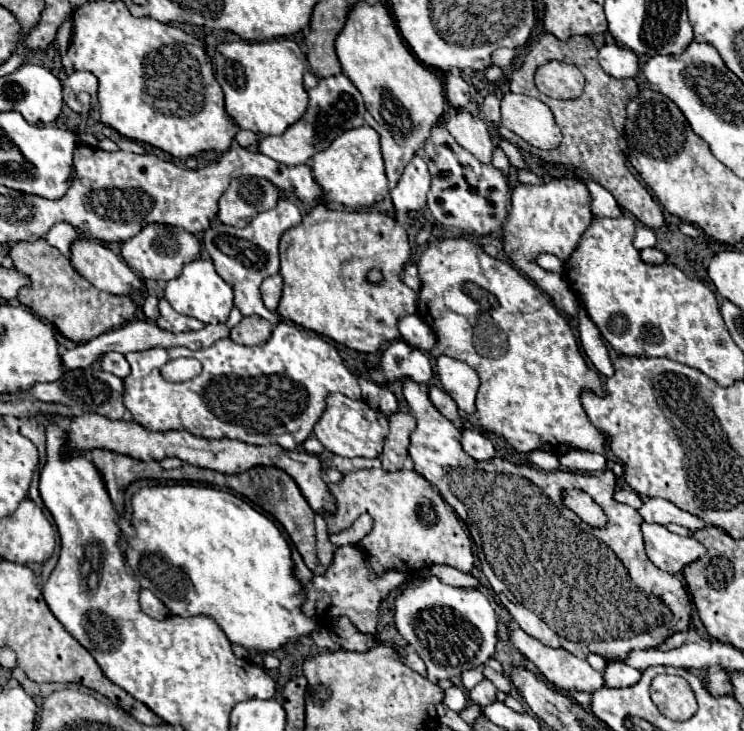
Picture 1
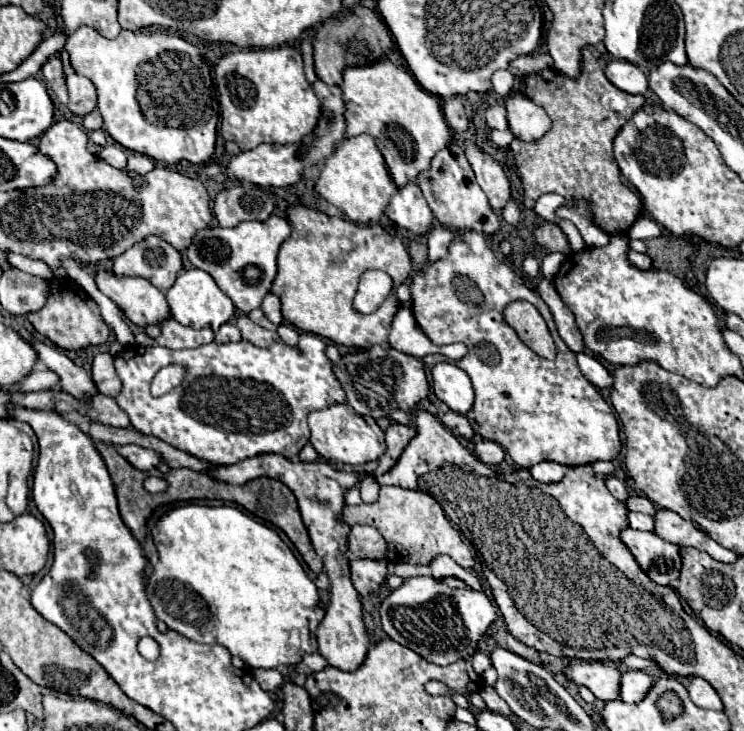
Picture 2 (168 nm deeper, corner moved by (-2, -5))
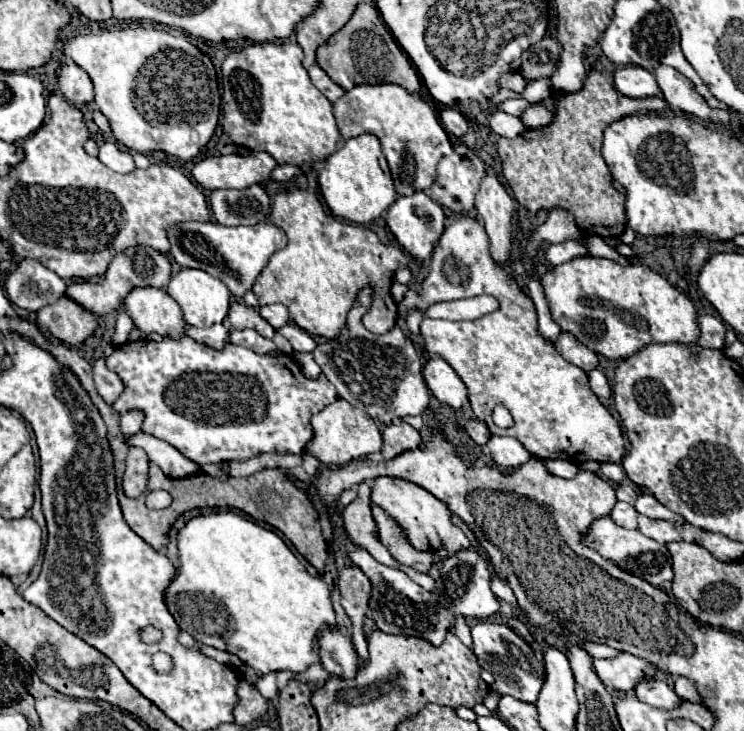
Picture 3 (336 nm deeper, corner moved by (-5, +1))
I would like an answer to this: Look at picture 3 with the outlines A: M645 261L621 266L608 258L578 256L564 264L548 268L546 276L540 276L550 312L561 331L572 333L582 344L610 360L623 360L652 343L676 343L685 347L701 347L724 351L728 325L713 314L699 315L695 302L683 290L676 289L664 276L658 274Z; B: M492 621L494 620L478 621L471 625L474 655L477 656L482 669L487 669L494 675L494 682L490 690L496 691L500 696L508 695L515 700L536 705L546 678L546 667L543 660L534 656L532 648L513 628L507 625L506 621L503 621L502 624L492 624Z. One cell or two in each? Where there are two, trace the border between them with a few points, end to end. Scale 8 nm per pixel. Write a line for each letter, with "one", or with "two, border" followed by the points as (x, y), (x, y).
A: two, border (698, 314), (697, 323), (700, 334), (696, 343), (699, 346)
B: one

